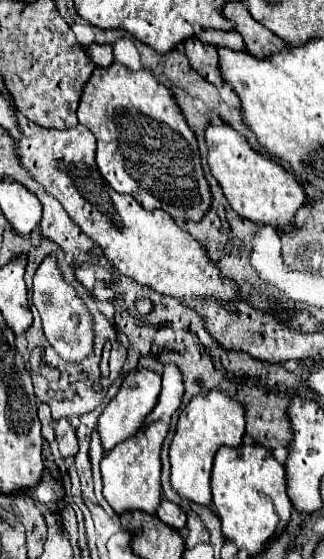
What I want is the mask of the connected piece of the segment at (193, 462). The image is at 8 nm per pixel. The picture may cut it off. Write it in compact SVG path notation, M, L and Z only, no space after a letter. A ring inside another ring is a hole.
M210 390L208 394L194 396L182 410L176 426L176 434L170 444L170 482L172 488L184 498L200 506L212 504L210 494L210 470L212 458L220 446L238 446L244 436L244 408L228 398L222 390Z

